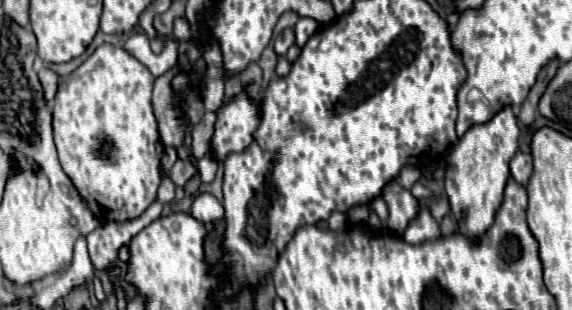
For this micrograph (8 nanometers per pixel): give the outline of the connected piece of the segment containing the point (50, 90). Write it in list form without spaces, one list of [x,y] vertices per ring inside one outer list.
[[[40,70],[38,72],[38,80],[44,88],[44,98],[50,102],[56,94],[56,86],[58,86],[58,76],[52,70]]]

